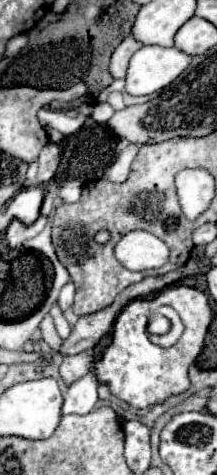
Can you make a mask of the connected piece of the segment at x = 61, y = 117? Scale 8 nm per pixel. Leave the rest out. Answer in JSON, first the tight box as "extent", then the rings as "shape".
{"extent":[37,107,86,136],"shape":[[[46,107],[39,110],[37,117],[45,130],[47,126],[47,129],[56,129],[58,132],[62,132],[64,136],[74,134],[86,120],[84,114],[76,114],[74,118],[70,118],[64,112],[52,112],[51,109],[46,110]]]}

